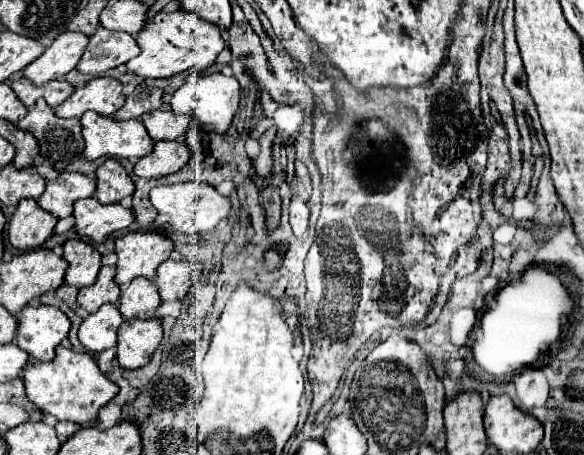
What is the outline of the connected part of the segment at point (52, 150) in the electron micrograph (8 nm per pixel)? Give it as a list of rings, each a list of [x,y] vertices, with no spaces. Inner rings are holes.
[[[38,100],[26,114],[26,118],[22,118],[18,122],[18,128],[20,130],[26,130],[26,132],[32,132],[40,144],[40,164],[44,166],[54,166],[56,170],[62,170],[66,168],[68,164],[72,164],[74,160],[78,160],[82,156],[82,150],[84,150],[84,138],[80,134],[80,120],[78,118],[70,118],[70,120],[64,120],[64,118],[58,118],[54,114],[54,110],[50,106],[46,106],[46,102]]]

